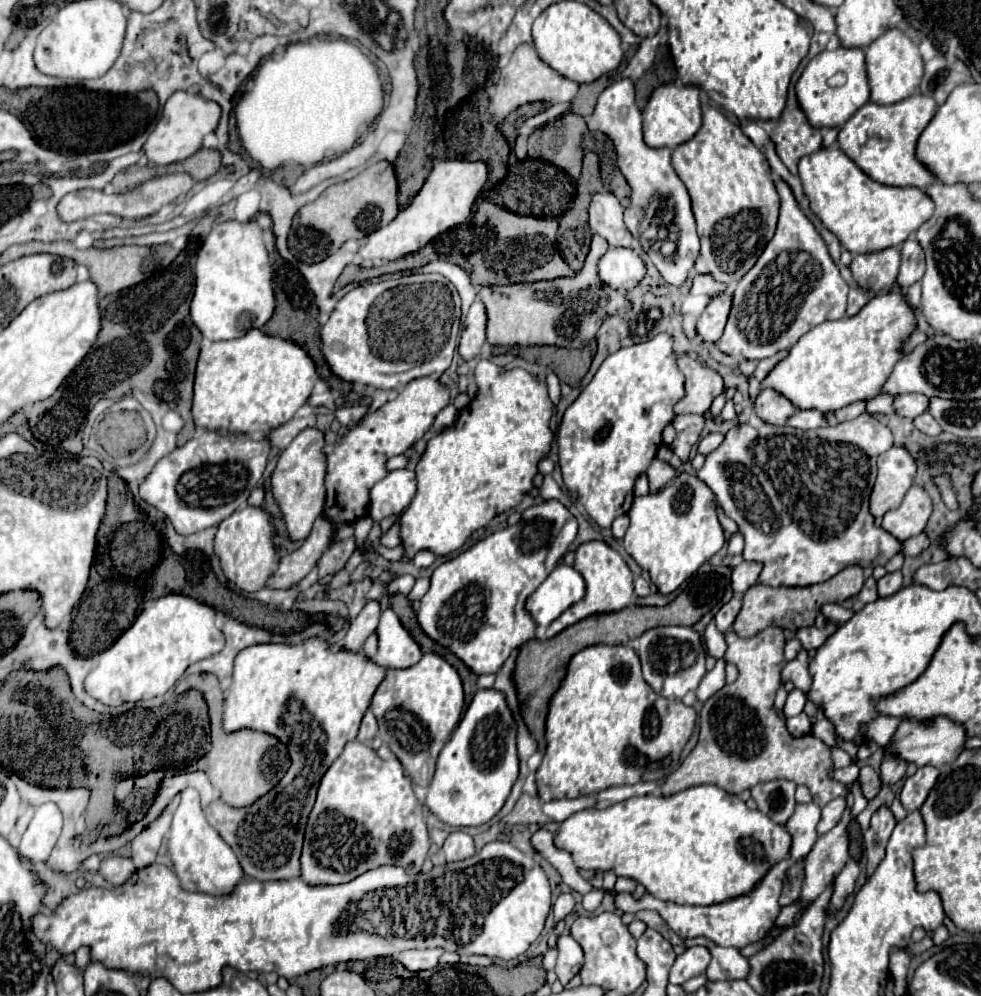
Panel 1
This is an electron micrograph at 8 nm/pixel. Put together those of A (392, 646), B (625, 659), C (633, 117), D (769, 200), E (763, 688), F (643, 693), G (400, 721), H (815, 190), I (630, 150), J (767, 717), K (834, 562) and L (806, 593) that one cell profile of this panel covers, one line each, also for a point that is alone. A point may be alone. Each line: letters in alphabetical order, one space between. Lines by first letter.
A
B F
C I
D
E J
G
H
K
L

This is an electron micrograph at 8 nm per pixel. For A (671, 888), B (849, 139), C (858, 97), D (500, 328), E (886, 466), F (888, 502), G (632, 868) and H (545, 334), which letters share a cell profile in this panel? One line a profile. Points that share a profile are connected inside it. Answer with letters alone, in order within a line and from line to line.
A G
B
C
D H
E F

